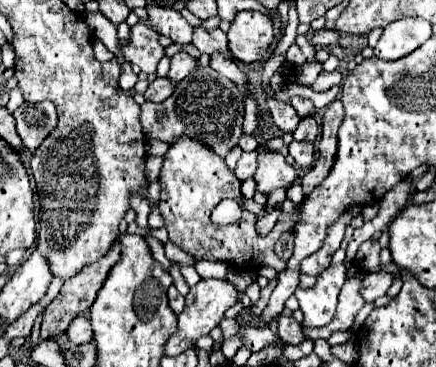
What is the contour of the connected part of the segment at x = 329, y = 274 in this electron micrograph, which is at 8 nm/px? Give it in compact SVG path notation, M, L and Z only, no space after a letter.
M329 264L329 268L317 276L317 282L311 288L295 290L307 326L325 326L333 320L339 290L347 280L345 270L345 264Z

